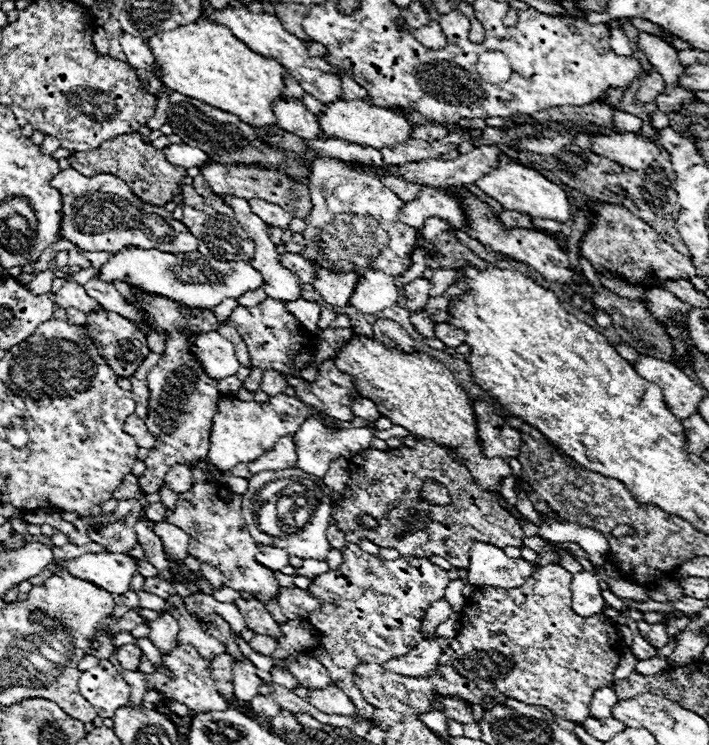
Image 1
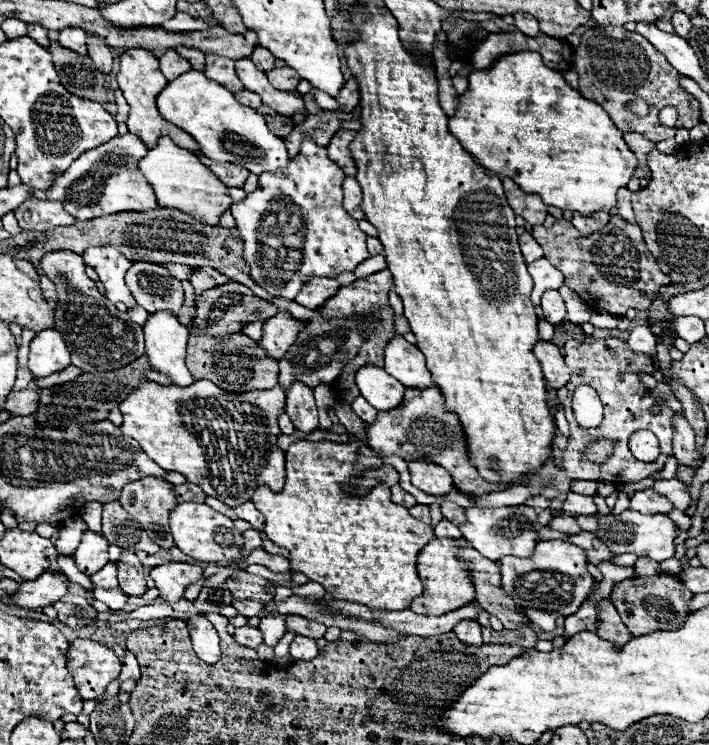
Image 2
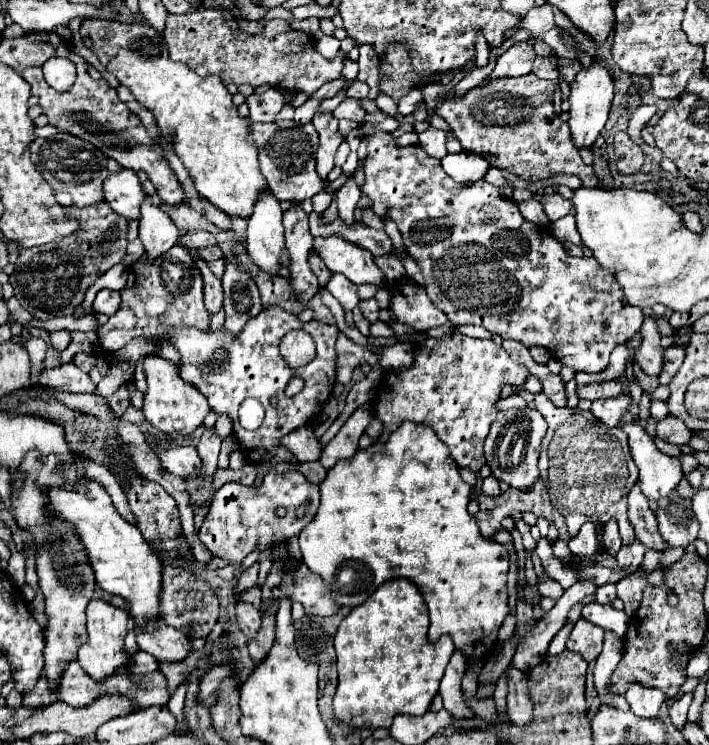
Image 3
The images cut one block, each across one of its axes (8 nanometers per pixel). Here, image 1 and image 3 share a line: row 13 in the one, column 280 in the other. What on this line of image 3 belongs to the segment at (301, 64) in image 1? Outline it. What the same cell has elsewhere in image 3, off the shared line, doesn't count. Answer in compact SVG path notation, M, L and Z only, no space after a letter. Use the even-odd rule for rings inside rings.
M262 190L254 204L254 212L248 218L246 238L246 252L256 266L268 274L276 274L280 268L280 252L284 248L284 228L280 202L268 190Z

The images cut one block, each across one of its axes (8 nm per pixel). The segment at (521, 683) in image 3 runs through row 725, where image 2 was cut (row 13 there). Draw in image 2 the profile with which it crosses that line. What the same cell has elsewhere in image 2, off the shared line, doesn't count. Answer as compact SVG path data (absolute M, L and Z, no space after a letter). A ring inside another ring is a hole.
M516 12L514 20L516 20L516 28L518 28L520 32L524 32L526 36L538 36L538 34L540 34L540 30L538 30L538 20L536 20L534 16L528 16L526 12Z

